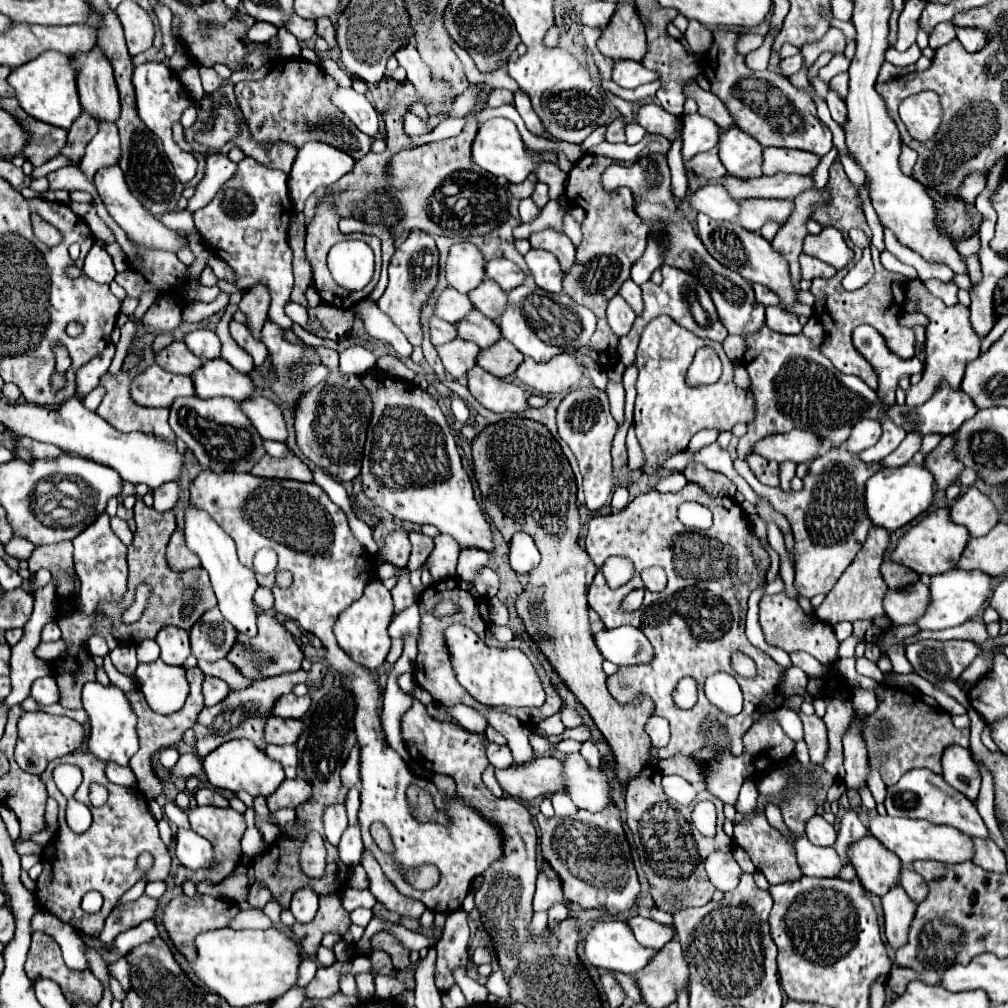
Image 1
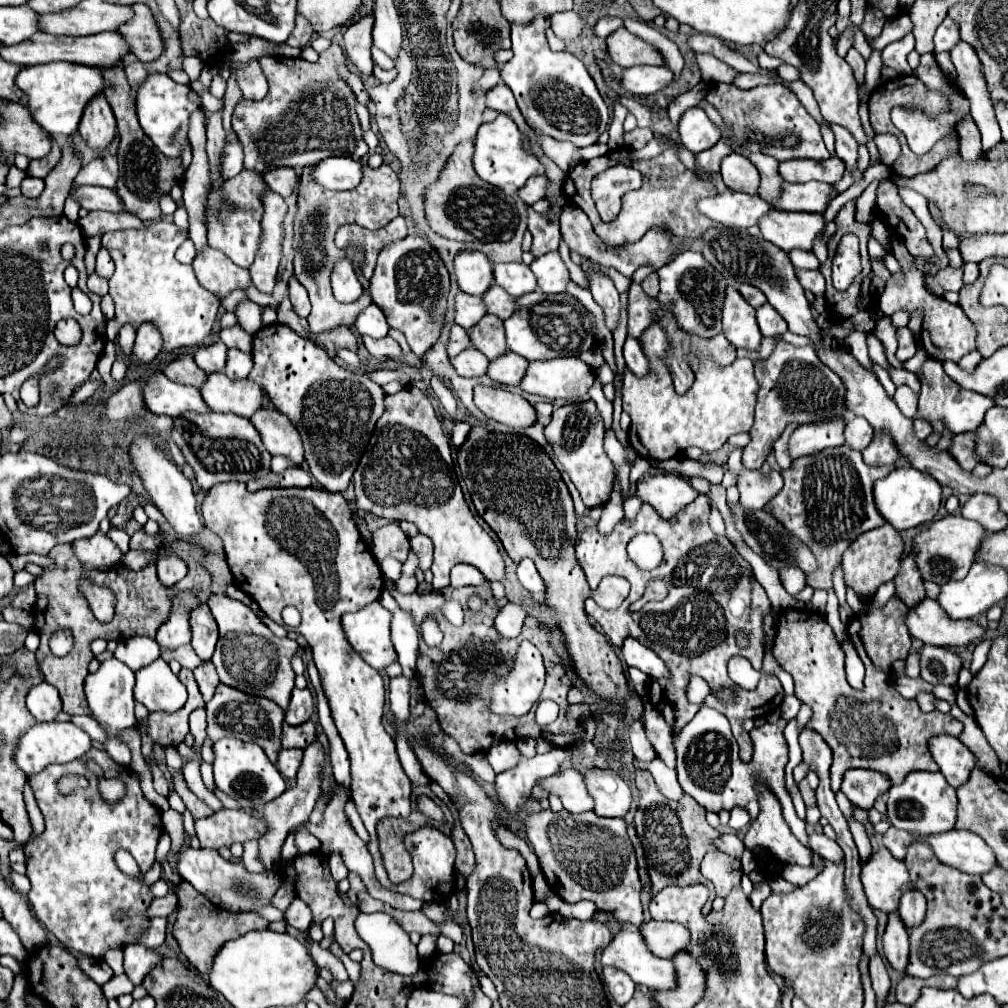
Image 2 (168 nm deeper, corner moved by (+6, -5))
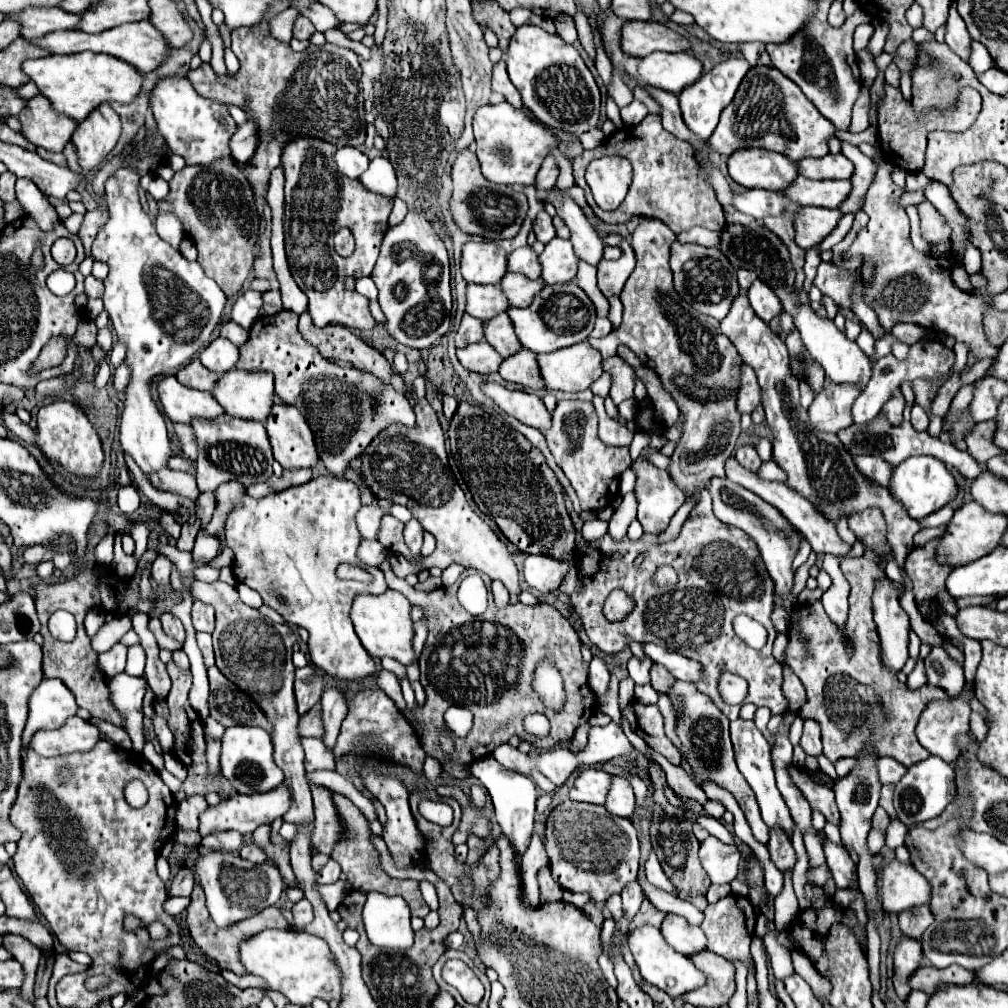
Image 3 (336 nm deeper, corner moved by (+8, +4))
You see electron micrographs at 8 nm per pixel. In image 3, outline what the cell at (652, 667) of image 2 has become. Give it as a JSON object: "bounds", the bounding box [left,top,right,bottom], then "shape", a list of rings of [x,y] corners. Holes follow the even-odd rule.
{"bounds":[642,644,704,682],"shape":[[[642,644],[642,648],[644,648],[644,654],[648,654],[654,662],[662,662],[670,670],[670,674],[674,674],[678,680],[700,682],[704,676],[702,664],[696,660],[690,660],[678,652],[670,652],[656,644]]]}

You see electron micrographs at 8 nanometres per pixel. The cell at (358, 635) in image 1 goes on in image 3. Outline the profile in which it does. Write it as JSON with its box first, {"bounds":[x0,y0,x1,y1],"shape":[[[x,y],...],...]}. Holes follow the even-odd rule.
{"bounds":[350,590,416,666],"shape":[[[388,590],[386,594],[380,594],[380,596],[370,596],[370,594],[356,596],[352,610],[350,610],[350,618],[354,622],[354,630],[356,630],[362,646],[366,648],[366,652],[372,658],[390,656],[404,666],[414,662],[414,658],[416,658],[414,648],[412,648],[414,628],[412,628],[410,610],[412,610],[412,606],[408,602],[408,598],[394,590]]]}

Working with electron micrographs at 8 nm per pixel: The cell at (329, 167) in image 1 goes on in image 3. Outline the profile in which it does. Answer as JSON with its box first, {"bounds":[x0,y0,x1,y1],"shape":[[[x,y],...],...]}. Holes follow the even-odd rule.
{"bounds":[334,146,368,178],"shape":[[[344,146],[334,156],[338,172],[346,174],[348,178],[360,178],[368,170],[368,156],[352,146]]]}

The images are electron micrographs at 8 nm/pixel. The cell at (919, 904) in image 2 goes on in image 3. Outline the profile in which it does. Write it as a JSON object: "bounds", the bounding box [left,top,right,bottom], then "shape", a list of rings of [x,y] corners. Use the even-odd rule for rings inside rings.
{"bounds":[900,906,934,940],"shape":[[[920,906],[918,910],[906,910],[900,916],[900,930],[904,936],[920,940],[926,928],[934,922],[934,916],[928,906]]]}

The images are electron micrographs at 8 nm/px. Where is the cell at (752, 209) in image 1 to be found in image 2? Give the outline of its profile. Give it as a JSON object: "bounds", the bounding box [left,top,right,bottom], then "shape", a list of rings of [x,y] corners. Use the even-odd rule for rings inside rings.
{"bounds":[758,209,824,253],"shape":[[[770,209],[760,221],[758,227],[762,237],[782,251],[790,253],[792,249],[812,249],[814,237],[824,229],[824,217],[820,213],[802,213],[802,211],[778,211]]]}

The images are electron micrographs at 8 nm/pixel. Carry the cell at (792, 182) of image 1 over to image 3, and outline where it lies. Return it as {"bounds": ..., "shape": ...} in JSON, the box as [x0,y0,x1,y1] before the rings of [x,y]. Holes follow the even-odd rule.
{"bounds":[786,176,850,208],"shape":[[[798,176],[786,188],[786,194],[794,198],[794,202],[802,202],[802,206],[822,206],[822,208],[838,208],[850,194],[850,180],[808,180]]]}

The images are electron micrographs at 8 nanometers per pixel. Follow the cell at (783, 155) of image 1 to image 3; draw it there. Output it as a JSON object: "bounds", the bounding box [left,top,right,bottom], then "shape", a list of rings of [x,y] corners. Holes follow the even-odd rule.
{"bounds":[798,154,854,180],"shape":[[[826,154],[822,158],[800,160],[798,170],[804,178],[812,178],[812,180],[848,180],[854,174],[854,164],[844,154]]]}

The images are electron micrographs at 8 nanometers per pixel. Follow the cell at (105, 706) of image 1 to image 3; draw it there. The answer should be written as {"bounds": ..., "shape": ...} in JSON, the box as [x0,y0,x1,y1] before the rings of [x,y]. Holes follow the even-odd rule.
{"bounds":[98,642,128,678],"shape":[[[118,642],[118,644],[114,644],[108,652],[100,654],[98,666],[100,666],[100,670],[106,674],[106,678],[112,678],[112,676],[124,672],[126,652],[128,652],[128,646],[124,646],[124,644]]]}

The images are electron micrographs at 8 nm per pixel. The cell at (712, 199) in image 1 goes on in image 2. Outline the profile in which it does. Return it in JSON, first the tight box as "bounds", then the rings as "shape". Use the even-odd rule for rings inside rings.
{"bounds":[696,189,772,229],"shape":[[[726,189],[716,197],[698,199],[696,205],[698,205],[698,211],[710,217],[712,221],[724,227],[736,227],[736,229],[748,229],[756,225],[756,221],[764,215],[764,211],[772,209],[772,205],[768,205],[758,195],[738,193],[732,189]]]}

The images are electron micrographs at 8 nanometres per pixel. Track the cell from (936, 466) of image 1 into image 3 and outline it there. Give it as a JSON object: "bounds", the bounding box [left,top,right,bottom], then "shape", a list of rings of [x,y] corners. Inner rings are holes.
{"bounds":[966,420,1004,464],"shape":[[[988,420],[974,426],[974,434],[966,438],[968,452],[978,464],[986,464],[992,456],[998,456],[1004,452],[994,444],[994,432],[996,432],[996,420]]]}

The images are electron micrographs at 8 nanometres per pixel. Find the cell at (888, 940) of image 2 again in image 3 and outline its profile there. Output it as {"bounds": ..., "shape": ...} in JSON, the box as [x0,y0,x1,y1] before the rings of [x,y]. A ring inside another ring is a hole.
{"bounds":[894,938,922,1002],"shape":[[[902,938],[894,952],[894,988],[902,1002],[906,1002],[908,994],[912,992],[908,980],[920,968],[922,962],[922,948],[918,940]]]}

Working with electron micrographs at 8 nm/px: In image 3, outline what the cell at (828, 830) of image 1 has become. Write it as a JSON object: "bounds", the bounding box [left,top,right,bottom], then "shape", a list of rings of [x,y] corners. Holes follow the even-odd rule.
{"bounds":[824,840,856,890],"shape":[[[826,840],[824,854],[826,854],[826,864],[832,870],[836,886],[842,890],[850,888],[856,880],[856,864],[850,860],[850,854],[844,850],[844,846],[836,846],[830,840]]]}

